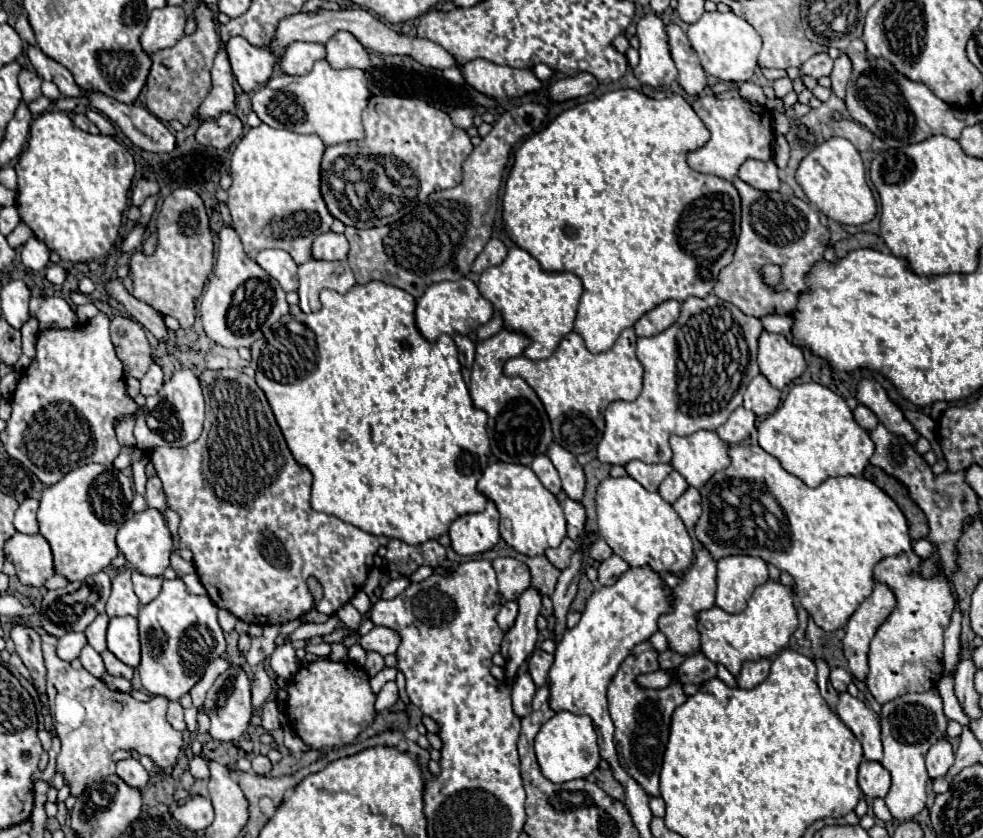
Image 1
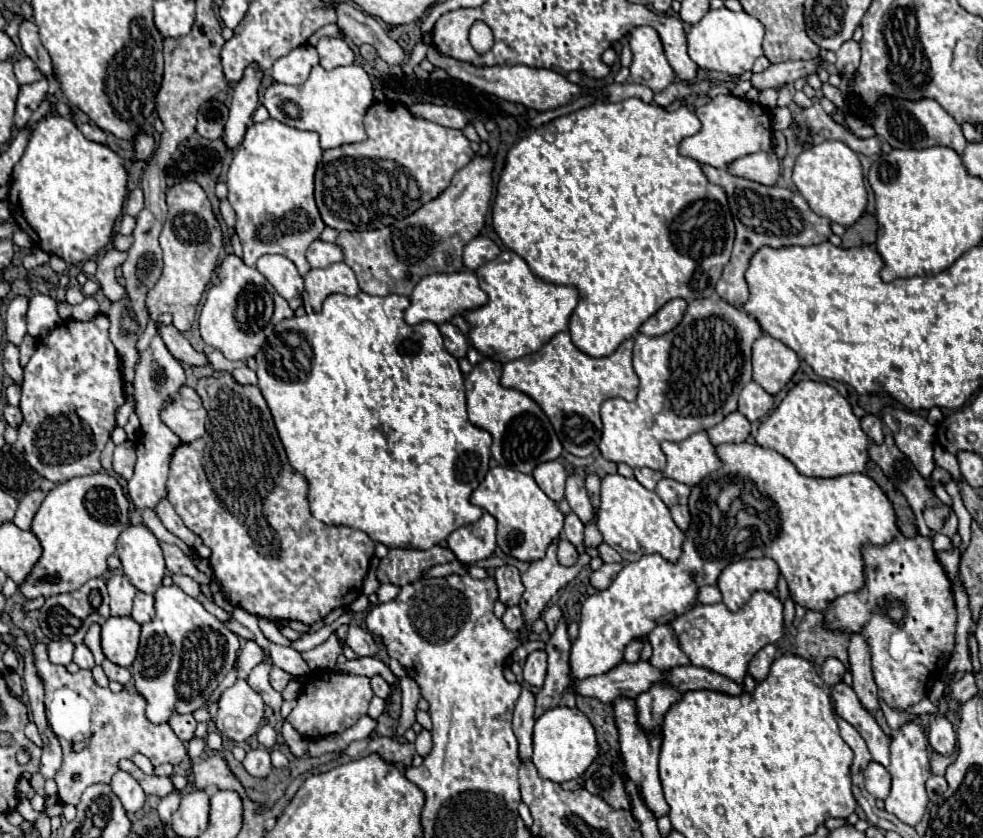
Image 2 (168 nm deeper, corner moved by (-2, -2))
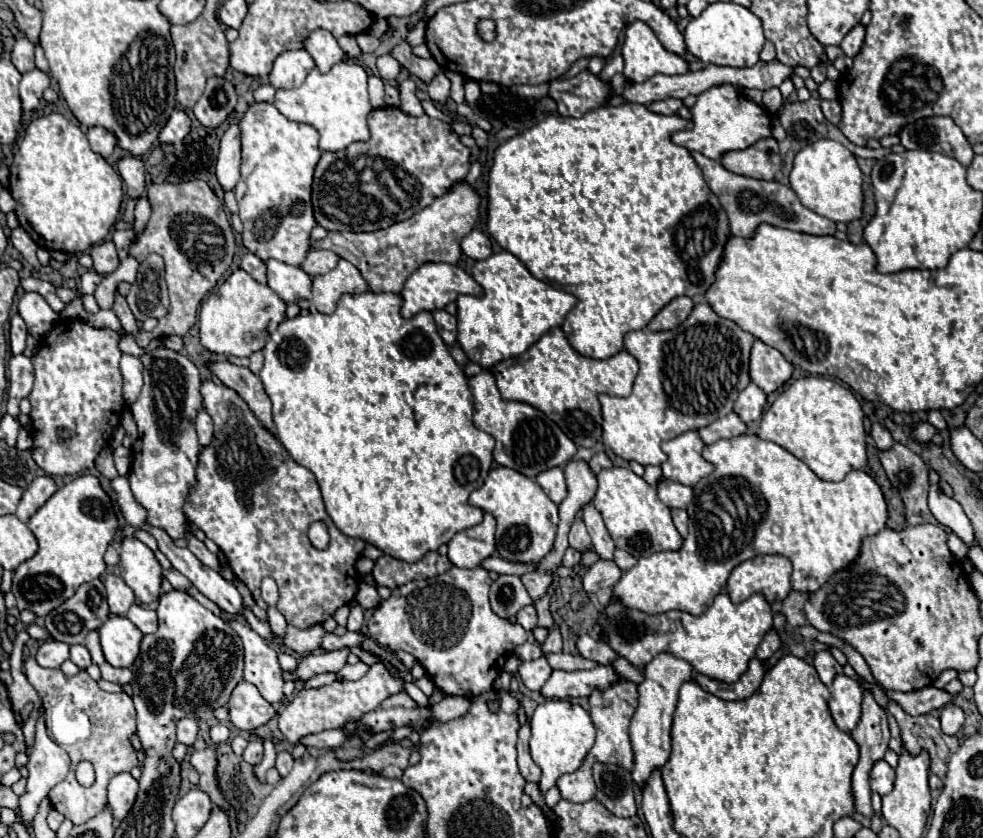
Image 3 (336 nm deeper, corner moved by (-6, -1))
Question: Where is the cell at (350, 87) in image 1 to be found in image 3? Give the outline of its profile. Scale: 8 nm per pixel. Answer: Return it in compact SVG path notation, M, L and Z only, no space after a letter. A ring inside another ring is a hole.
M341 61L325 75L313 69L301 87L279 89L275 95L275 107L291 121L315 127L321 135L321 151L341 151L355 141L369 139L367 115L373 111L373 107L367 97L367 73L357 63Z

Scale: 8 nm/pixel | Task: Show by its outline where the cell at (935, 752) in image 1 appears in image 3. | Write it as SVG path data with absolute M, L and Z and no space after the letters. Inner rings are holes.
M949 703L949 705L945 705L945 709L941 711L939 719L941 719L941 729L943 729L943 733L955 735L955 733L961 729L963 721L965 721L965 713L963 713L963 709L957 707L955 703Z

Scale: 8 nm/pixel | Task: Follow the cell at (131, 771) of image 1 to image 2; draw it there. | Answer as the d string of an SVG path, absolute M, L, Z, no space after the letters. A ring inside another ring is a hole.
M117 770L117 772L113 774L111 788L113 788L113 792L121 798L123 808L125 808L127 812L135 812L135 810L139 810L139 808L145 804L147 794L143 792L141 784L139 784L131 774L127 774L127 772L123 772L123 770Z

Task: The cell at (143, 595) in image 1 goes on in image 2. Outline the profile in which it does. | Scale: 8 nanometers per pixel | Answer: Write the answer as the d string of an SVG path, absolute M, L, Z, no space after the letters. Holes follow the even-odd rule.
M137 592L135 602L133 602L133 612L131 618L139 624L145 624L149 620L153 620L153 594L145 594L145 592Z

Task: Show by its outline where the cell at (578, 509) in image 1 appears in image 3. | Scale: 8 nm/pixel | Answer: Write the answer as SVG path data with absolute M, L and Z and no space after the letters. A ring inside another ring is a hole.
M577 519L573 525L571 525L571 531L569 531L569 545L577 551L585 551L591 547L591 539L589 539L589 533L585 529L585 523L581 519Z

